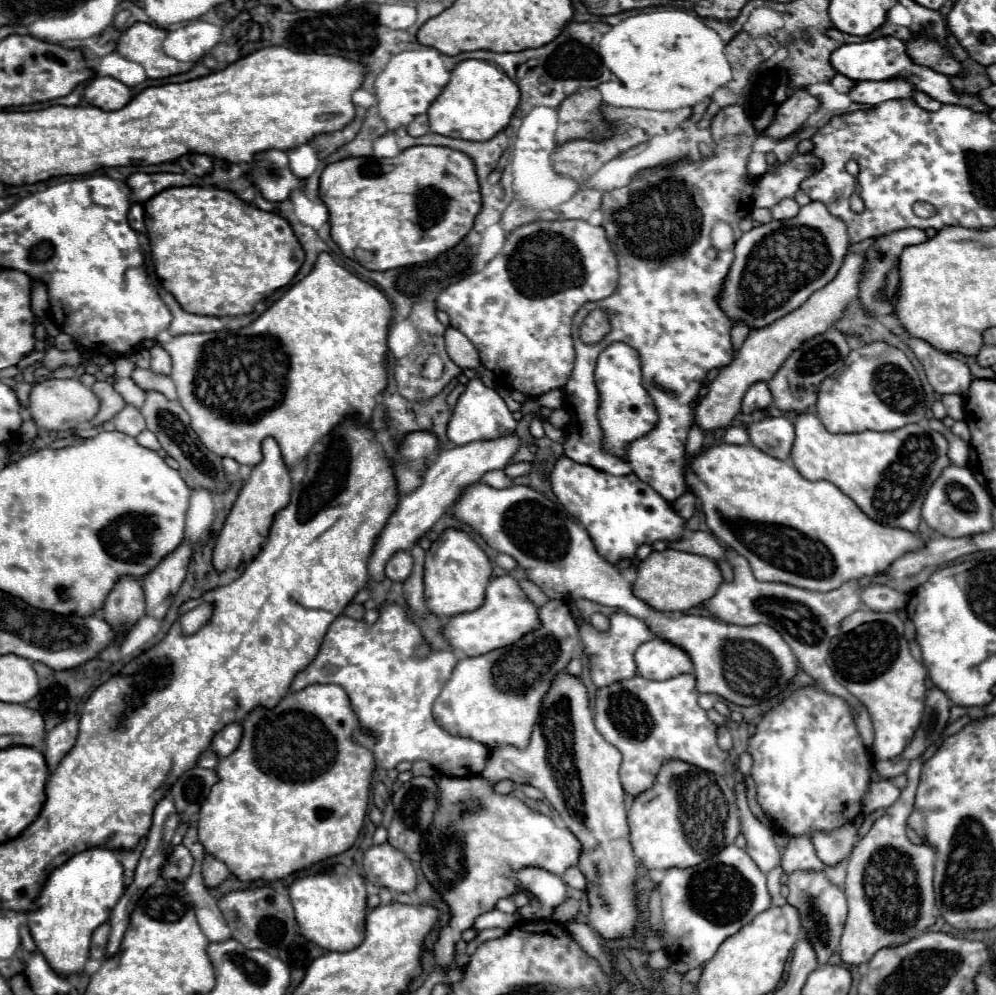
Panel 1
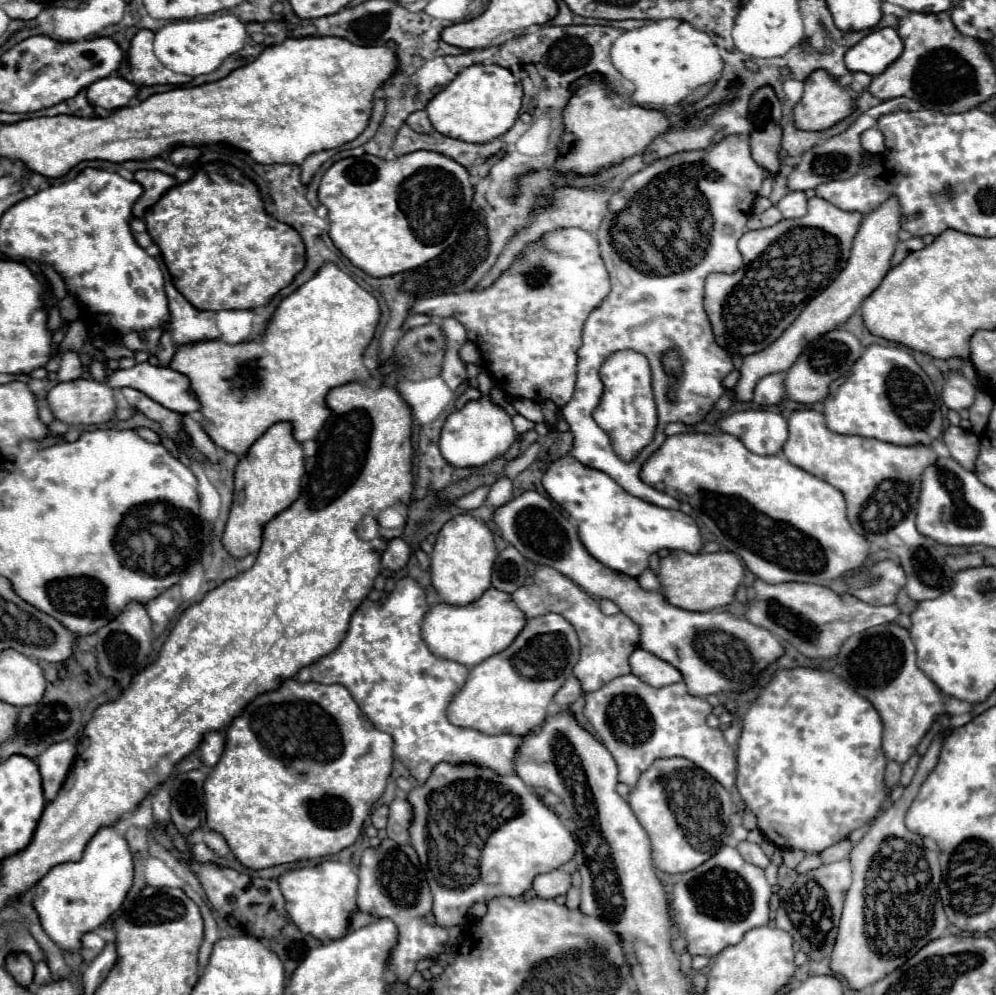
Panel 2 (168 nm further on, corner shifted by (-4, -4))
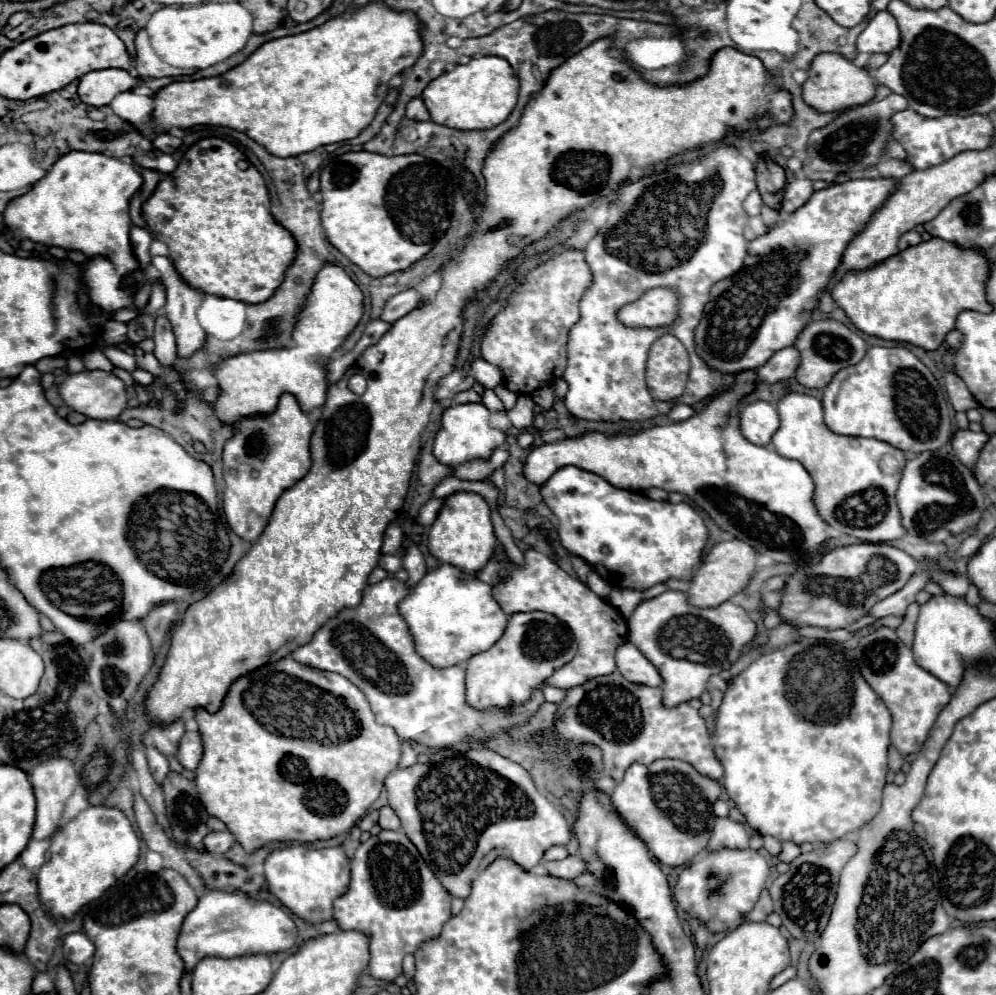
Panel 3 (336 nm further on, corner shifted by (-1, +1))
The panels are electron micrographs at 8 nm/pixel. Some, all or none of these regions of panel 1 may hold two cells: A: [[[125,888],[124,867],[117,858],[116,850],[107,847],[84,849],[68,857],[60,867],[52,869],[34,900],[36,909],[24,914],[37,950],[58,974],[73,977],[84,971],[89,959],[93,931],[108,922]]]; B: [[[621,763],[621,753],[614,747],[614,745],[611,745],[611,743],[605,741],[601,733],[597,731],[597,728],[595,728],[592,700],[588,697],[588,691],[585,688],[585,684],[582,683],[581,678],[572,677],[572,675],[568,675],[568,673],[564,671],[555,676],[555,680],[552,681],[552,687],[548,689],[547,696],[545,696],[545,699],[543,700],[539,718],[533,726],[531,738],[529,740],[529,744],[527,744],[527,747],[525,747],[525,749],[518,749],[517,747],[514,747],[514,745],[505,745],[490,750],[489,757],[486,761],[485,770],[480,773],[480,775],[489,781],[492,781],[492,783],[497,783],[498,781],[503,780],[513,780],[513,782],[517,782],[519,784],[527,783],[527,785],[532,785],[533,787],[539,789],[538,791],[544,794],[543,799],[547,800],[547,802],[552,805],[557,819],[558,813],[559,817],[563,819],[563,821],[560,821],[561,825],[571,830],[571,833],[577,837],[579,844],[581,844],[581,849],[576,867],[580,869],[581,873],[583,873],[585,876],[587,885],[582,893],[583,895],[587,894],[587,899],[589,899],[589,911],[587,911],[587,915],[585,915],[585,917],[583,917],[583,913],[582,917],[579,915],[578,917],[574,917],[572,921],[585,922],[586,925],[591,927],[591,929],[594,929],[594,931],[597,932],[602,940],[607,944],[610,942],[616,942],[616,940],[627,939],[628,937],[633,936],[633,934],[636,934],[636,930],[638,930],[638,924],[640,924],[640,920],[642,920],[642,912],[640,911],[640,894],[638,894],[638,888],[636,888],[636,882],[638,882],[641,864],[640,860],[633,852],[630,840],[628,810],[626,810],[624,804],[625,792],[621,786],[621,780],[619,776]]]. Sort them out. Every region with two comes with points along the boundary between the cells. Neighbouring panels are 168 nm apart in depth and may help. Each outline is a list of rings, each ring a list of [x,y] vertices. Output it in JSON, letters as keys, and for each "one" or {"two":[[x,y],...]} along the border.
{"A":"one","B":"one"}

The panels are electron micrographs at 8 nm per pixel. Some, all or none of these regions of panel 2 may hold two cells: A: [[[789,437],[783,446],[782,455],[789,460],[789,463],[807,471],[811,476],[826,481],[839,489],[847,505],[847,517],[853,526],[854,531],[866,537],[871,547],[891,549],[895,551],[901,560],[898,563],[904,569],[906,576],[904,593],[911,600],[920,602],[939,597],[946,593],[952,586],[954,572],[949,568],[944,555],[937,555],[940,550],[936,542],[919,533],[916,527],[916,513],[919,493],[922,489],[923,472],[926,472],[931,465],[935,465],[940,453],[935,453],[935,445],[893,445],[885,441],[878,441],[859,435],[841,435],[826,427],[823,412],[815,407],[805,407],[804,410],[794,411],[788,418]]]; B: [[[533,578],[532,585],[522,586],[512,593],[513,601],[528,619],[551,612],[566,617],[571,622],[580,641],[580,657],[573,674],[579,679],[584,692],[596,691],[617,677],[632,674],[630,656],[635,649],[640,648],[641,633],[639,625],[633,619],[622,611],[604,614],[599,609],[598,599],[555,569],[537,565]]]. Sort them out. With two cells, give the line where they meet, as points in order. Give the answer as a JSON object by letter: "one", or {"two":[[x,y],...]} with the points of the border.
{"A":"one","B":"one"}

